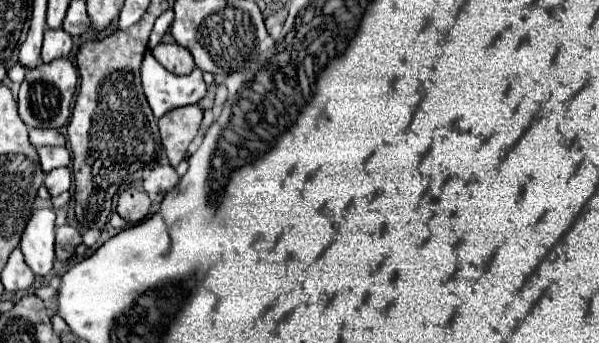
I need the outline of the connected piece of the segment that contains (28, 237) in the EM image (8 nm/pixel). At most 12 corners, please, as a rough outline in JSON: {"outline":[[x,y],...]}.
{"outline":[[35,210],[21,236],[27,266],[55,262],[55,212]]}

